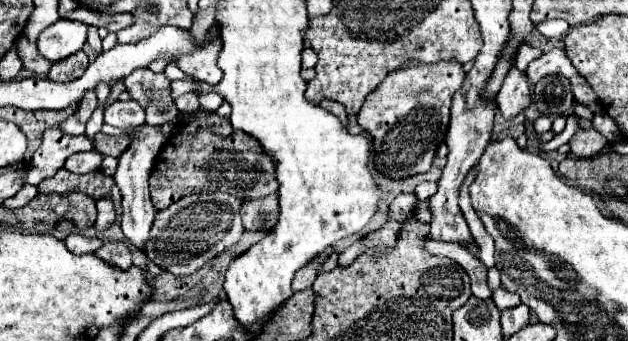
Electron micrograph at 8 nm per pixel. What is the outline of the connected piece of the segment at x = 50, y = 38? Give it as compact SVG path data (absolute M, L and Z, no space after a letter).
M58 20L40 34L36 44L42 56L46 56L50 62L58 62L82 50L86 38L88 38L86 24L76 20Z

